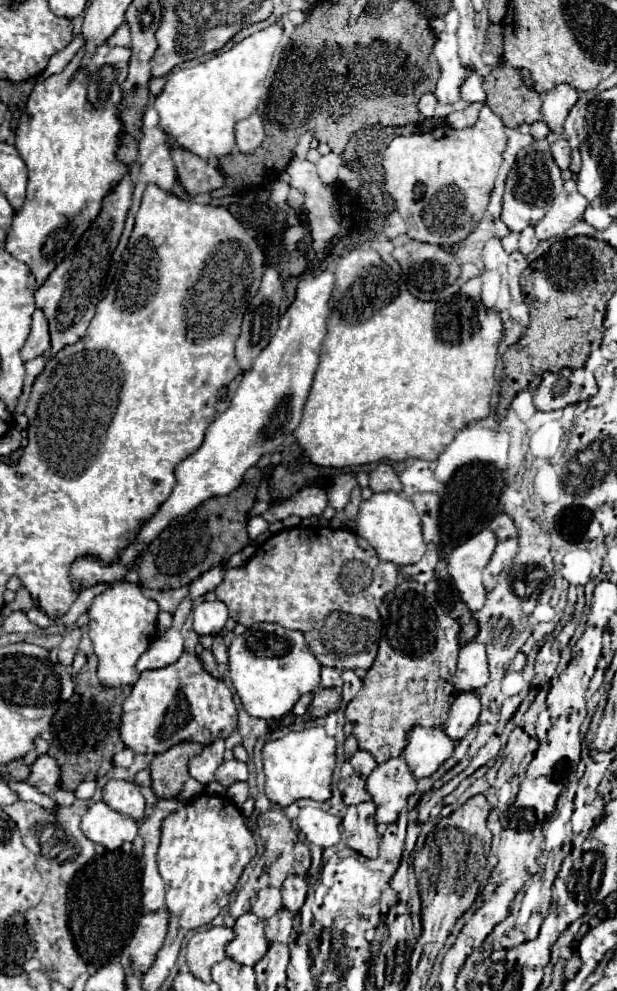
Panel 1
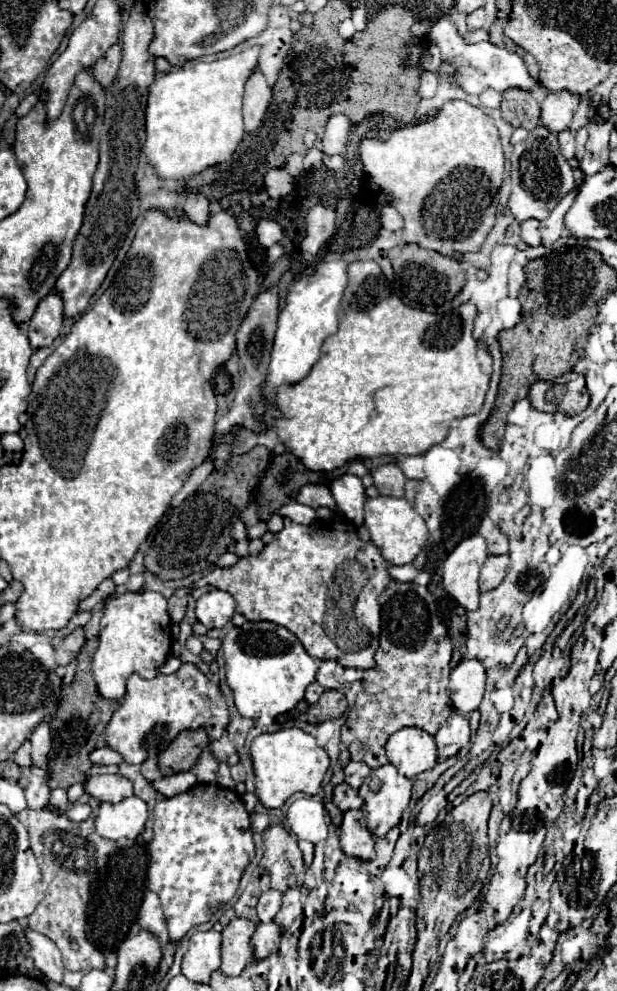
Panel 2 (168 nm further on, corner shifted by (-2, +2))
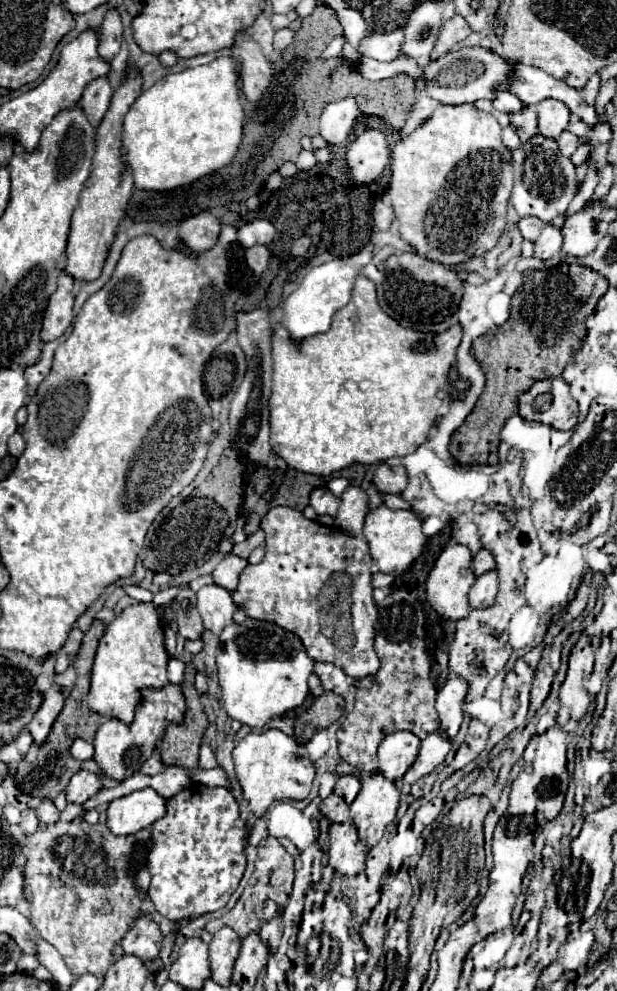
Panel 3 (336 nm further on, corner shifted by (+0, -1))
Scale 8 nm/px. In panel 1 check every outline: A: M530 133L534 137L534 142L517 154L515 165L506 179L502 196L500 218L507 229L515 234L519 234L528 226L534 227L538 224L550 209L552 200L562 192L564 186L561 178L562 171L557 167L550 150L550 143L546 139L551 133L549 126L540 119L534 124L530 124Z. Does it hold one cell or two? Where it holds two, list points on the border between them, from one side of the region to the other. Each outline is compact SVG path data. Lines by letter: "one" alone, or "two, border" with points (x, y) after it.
A: one

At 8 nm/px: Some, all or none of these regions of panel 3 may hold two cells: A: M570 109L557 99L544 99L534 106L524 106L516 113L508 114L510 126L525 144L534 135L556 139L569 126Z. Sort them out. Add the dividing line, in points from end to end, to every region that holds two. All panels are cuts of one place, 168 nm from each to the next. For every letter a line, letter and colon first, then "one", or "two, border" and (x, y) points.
A: two, border (536, 106), (537, 120), (538, 133)

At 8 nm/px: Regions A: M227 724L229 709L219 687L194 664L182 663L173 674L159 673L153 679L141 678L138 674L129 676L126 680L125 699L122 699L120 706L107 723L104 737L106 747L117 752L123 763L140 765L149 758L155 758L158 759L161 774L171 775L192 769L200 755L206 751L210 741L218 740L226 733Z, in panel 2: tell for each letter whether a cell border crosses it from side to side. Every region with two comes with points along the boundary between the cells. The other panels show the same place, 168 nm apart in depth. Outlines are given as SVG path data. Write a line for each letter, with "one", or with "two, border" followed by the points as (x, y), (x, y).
A: two, border (210, 740), (202, 727), (185, 729), (166, 746), (157, 756), (158, 758)

